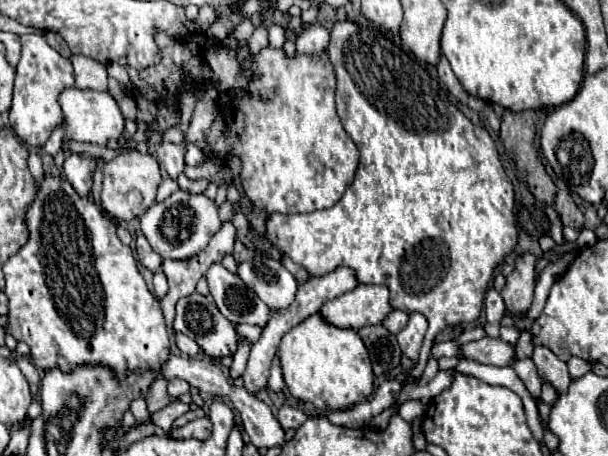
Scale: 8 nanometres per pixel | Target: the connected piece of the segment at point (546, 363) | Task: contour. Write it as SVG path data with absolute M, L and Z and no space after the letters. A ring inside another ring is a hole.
M535 347L533 351L533 363L537 367L537 373L541 377L543 383L549 383L555 387L555 391L559 395L563 395L563 391L567 391L571 377L567 371L567 365L563 361L559 361L549 349L545 347Z

